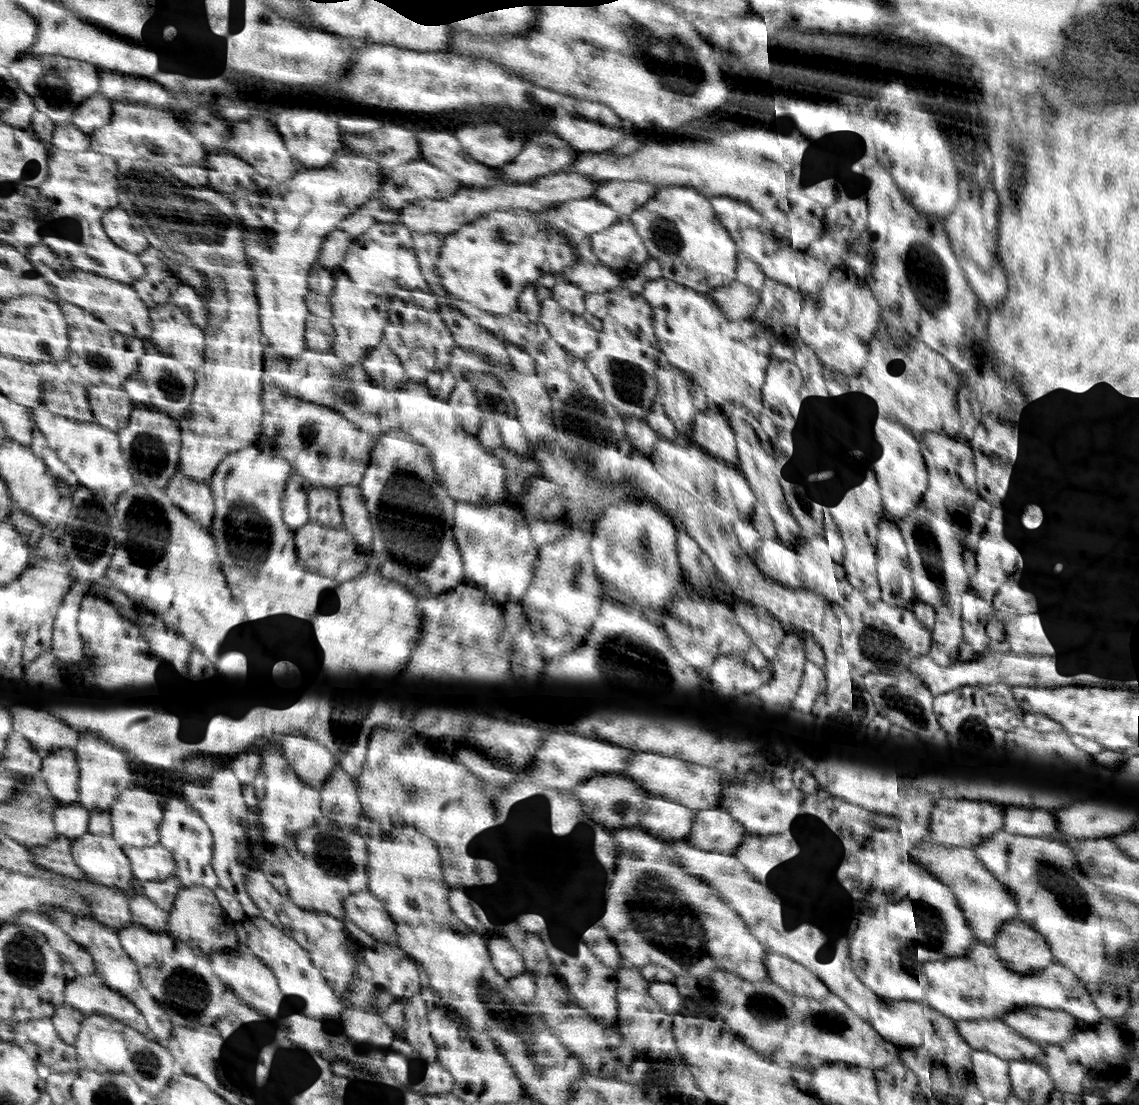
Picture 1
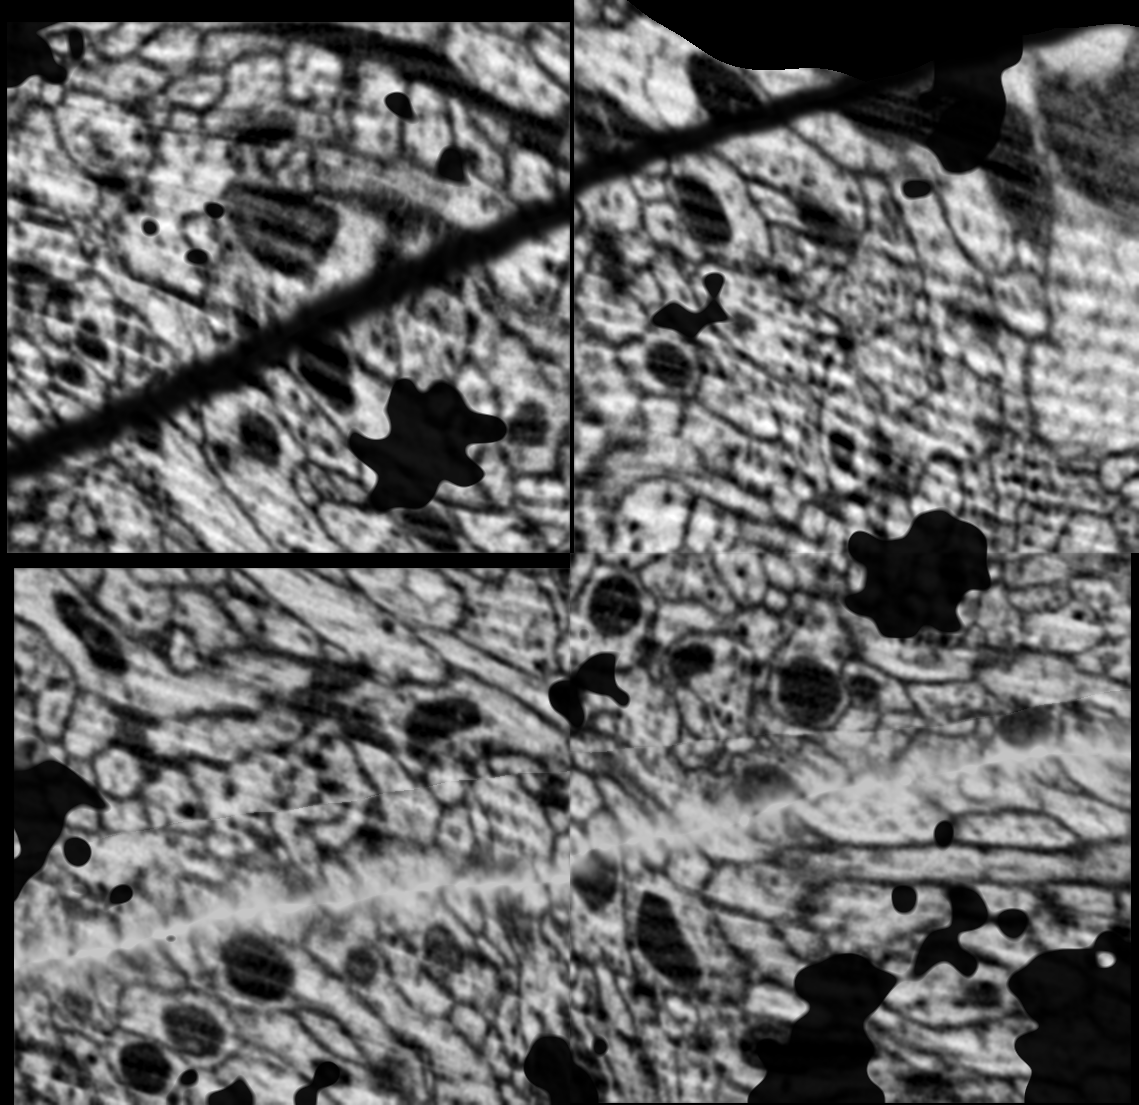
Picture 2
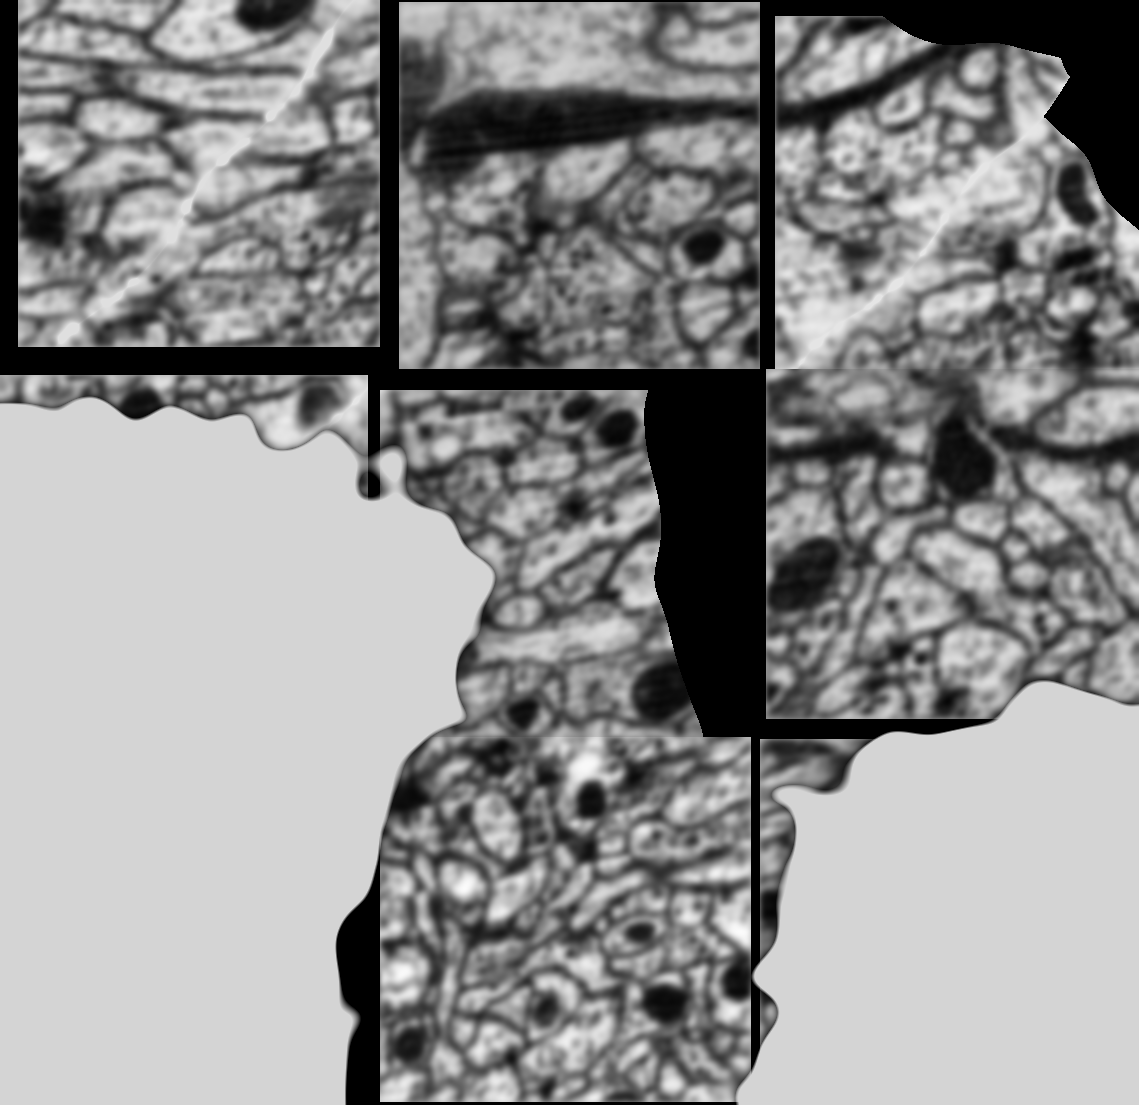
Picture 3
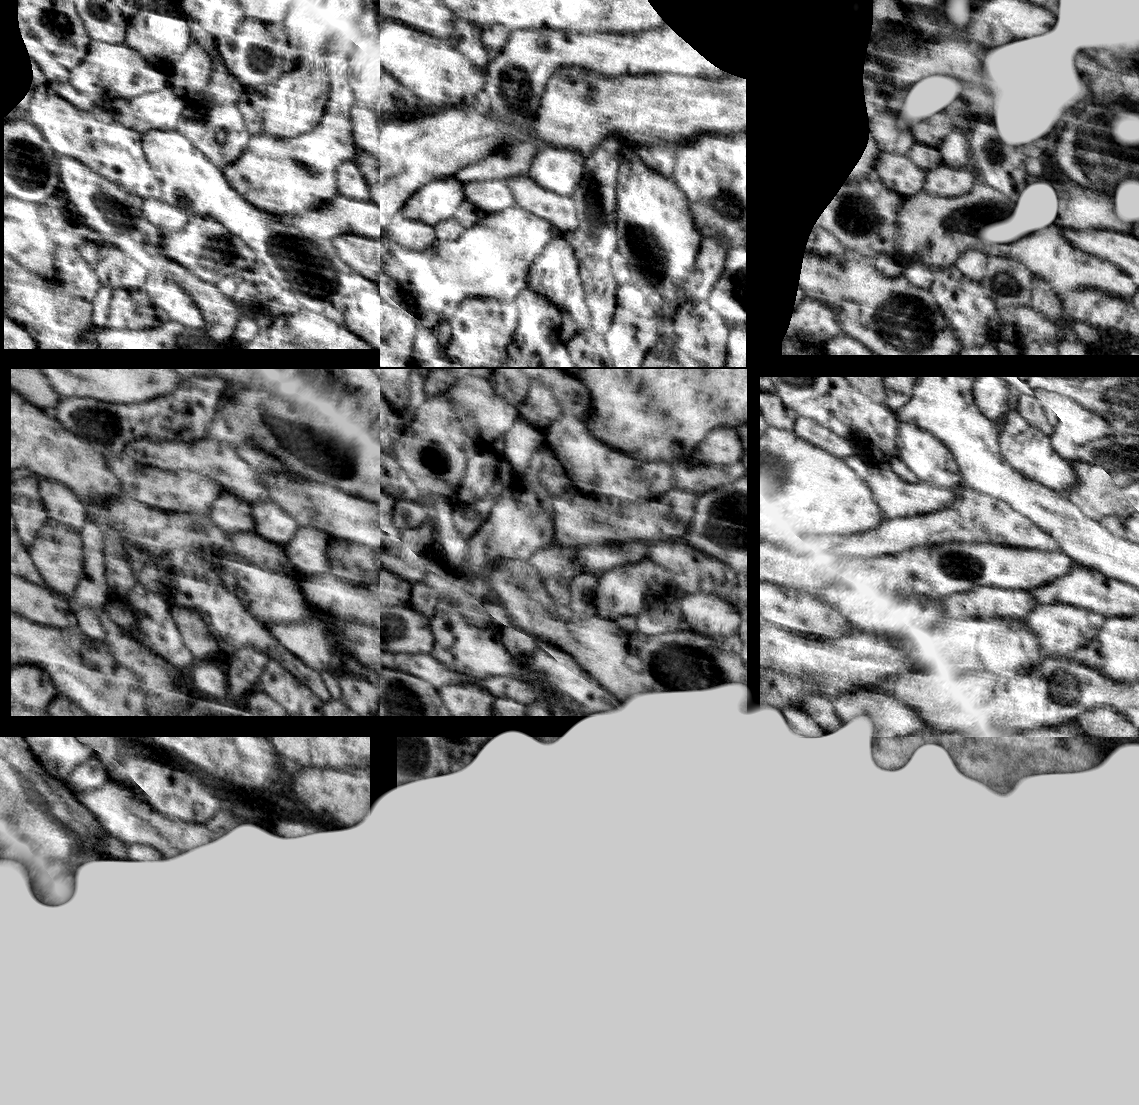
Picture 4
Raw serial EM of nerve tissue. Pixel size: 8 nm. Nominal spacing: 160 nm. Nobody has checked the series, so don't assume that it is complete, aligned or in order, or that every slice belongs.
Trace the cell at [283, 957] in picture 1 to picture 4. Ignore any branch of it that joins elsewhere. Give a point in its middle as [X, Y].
[29, 685]

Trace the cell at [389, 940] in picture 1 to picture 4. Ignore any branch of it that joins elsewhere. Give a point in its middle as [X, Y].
[39, 604]

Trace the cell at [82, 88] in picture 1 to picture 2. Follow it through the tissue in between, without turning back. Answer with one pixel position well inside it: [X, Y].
[176, 49]

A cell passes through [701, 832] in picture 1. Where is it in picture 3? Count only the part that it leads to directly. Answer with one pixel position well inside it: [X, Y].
[350, 120]

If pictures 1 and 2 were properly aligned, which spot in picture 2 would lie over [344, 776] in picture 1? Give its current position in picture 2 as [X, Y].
[464, 790]

